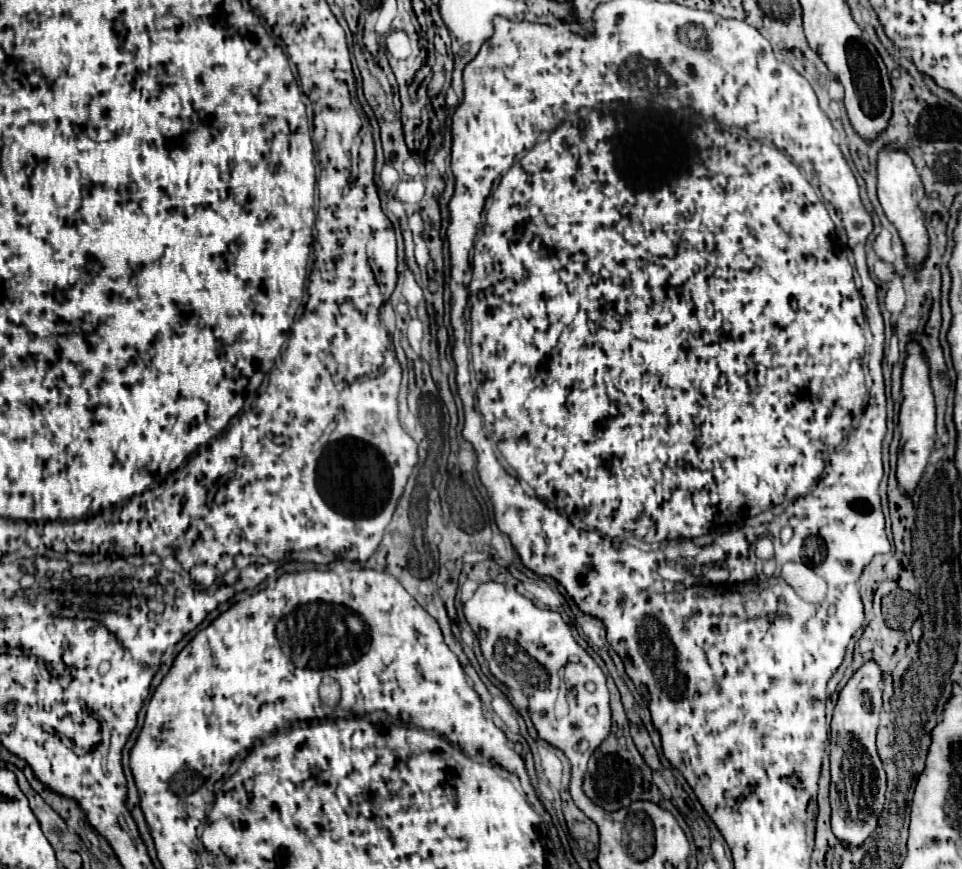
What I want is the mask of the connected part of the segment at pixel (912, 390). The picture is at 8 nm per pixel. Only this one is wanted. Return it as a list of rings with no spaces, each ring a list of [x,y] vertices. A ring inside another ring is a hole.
[[[916,342],[908,344],[908,358],[904,362],[904,376],[902,376],[902,394],[904,394],[904,402],[900,408],[900,422],[898,422],[902,438],[900,438],[900,448],[898,448],[896,478],[898,478],[898,486],[904,492],[914,492],[928,464],[930,452],[934,448],[934,436],[936,436],[936,428],[934,428],[936,410],[934,410],[934,396],[930,388],[928,362],[922,348]]]

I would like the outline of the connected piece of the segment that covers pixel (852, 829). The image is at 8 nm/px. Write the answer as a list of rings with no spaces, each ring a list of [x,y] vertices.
[[[866,662],[848,680],[840,692],[838,704],[832,716],[830,738],[830,808],[832,808],[832,832],[848,848],[858,848],[876,830],[878,816],[884,806],[886,772],[876,752],[876,728],[882,708],[882,674],[876,662]]]

